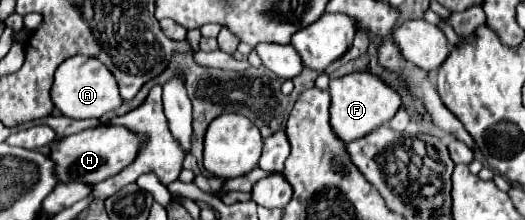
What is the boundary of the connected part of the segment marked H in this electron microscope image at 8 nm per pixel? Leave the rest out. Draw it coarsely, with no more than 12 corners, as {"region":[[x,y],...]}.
{"region":[[95,127],[55,141],[57,181],[95,185],[127,167],[143,139]]}

